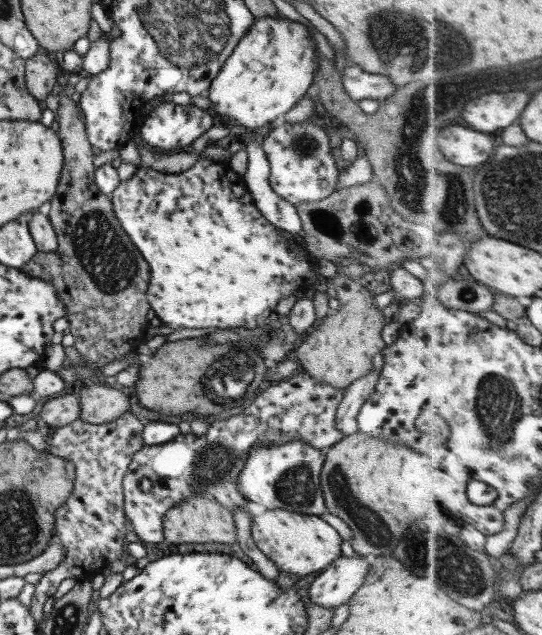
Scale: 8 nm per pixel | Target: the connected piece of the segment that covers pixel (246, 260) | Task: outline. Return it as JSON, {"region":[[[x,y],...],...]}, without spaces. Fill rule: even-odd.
{"region":[[[207,158],[199,159],[193,163],[191,168],[179,174],[164,174],[149,167],[137,166],[131,178],[119,181],[119,184],[110,192],[109,197],[117,222],[148,265],[147,305],[157,314],[157,318],[171,329],[179,328],[179,326],[181,328],[211,328],[211,326],[215,326],[215,328],[227,328],[227,326],[255,328],[255,326],[263,324],[263,320],[271,314],[271,310],[275,308],[275,302],[279,298],[291,294],[291,290],[294,292],[309,289],[309,286],[314,289],[317,276],[321,276],[317,272],[318,264],[311,264],[304,252],[298,252],[294,246],[286,244],[278,236],[278,229],[259,214],[249,191],[244,186],[243,178],[231,171],[227,163],[211,161]]]}

